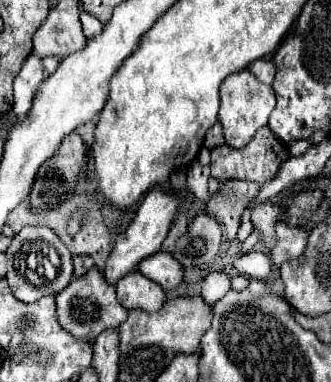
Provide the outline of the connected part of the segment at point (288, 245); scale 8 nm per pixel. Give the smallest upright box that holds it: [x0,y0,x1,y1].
[270,223,308,267]

